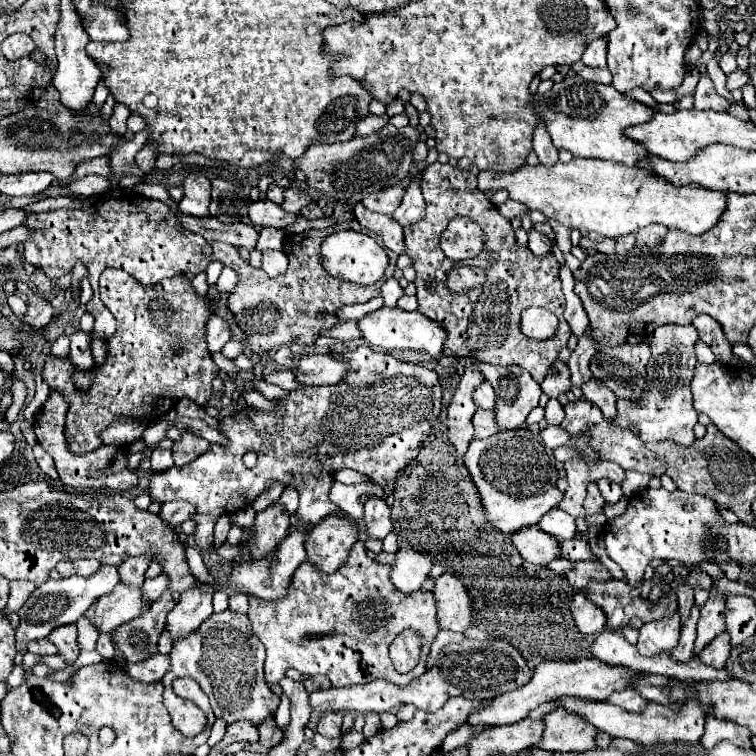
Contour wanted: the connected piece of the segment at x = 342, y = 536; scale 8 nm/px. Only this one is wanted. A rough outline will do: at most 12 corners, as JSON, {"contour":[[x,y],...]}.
{"contour":[[326,517],[306,533],[306,561],[334,573],[348,559],[358,527]]}

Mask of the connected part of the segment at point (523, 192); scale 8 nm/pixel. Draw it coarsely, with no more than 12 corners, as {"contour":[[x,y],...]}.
{"contour":[[576,157],[482,171],[570,229],[612,239],[652,223],[704,235],[724,191]]}

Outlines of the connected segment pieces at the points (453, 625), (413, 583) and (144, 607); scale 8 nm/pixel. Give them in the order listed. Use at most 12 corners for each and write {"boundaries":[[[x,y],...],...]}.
{"boundaries":[[[456,575],[434,581],[440,629],[472,625],[472,599]],[[398,549],[390,581],[400,593],[418,591],[434,559]],[[118,583],[88,609],[100,633],[140,617],[150,603],[140,589]]]}

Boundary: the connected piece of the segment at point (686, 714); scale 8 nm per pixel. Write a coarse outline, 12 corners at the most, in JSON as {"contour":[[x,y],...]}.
{"contour":[[558,697],[610,737],[646,747],[700,743],[704,713],[648,701],[640,713],[606,701]]}

